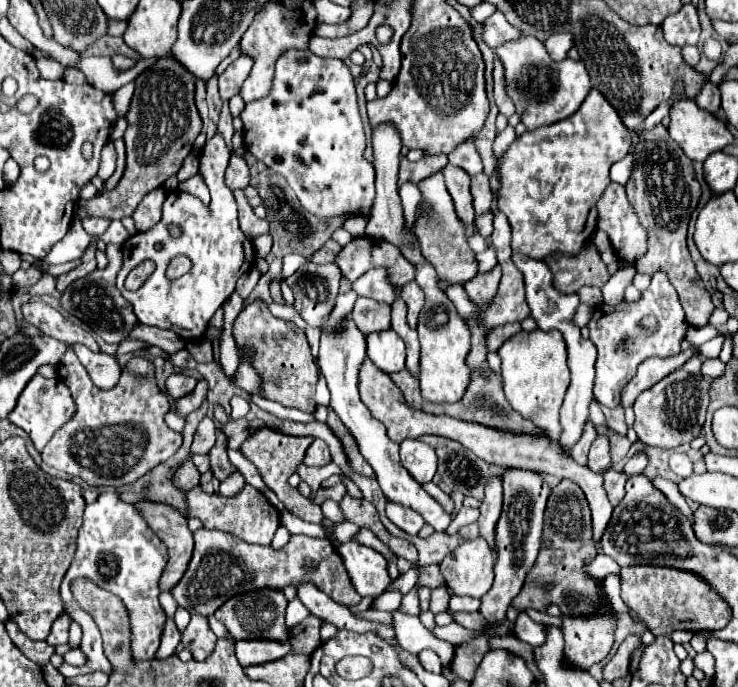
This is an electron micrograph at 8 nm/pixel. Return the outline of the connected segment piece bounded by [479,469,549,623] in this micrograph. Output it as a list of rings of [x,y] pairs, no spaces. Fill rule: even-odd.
[[[509,469],[503,475],[503,513],[497,521],[495,529],[495,545],[497,545],[497,563],[495,563],[495,581],[493,587],[481,599],[479,613],[487,623],[497,623],[505,619],[507,607],[515,595],[519,595],[527,571],[533,567],[537,559],[537,551],[541,545],[541,529],[543,529],[543,513],[549,497],[549,487],[541,479],[541,475],[525,469]]]

